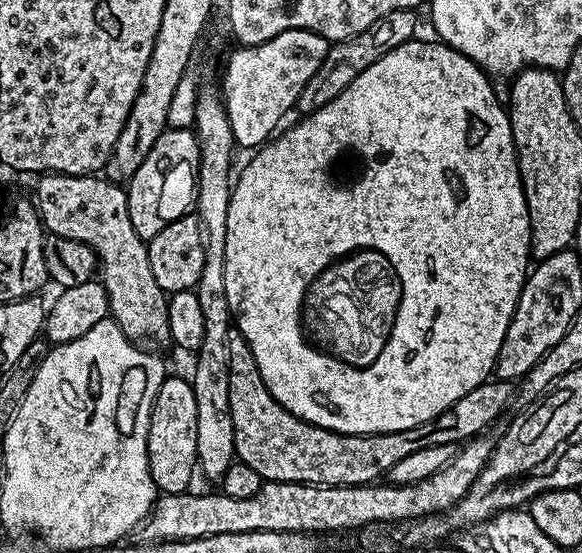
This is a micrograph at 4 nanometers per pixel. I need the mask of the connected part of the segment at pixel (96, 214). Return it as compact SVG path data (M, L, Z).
M45 172L36 179L37 182L37 198L35 197L35 206L41 215L41 221L49 234L58 234L64 238L71 240L79 240L83 244L87 244L97 254L97 264L99 267L99 281L106 288L107 300L109 301L109 314L112 321L116 322L117 327L127 335L131 340L141 340L137 338L165 338L169 332L169 300L163 288L159 288L159 283L155 281L155 275L151 272L151 260L149 259L149 247L146 239L139 236L139 232L135 232L135 228L131 224L131 212L129 211L129 195L124 185L111 182L104 176L97 174L54 174Z

